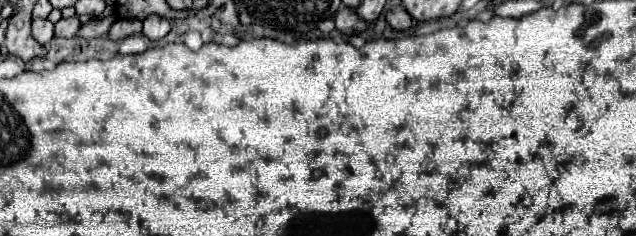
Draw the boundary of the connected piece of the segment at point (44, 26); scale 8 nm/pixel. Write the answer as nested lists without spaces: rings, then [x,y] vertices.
[[[34,20],[32,22],[32,36],[44,46],[50,44],[50,40],[54,38],[54,24],[50,20]]]

